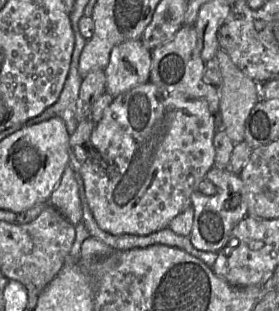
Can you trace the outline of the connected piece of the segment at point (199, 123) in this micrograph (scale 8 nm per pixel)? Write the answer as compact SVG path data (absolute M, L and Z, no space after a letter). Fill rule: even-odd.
M152 82L139 85L113 99L105 110L102 119L94 126L91 134L91 157L81 164L80 175L84 182L88 205L99 227L113 235L148 235L168 227L169 223L191 205L191 195L206 178L207 172L214 167L214 136L217 131L215 116L210 112L204 100L186 98L161 89Z

